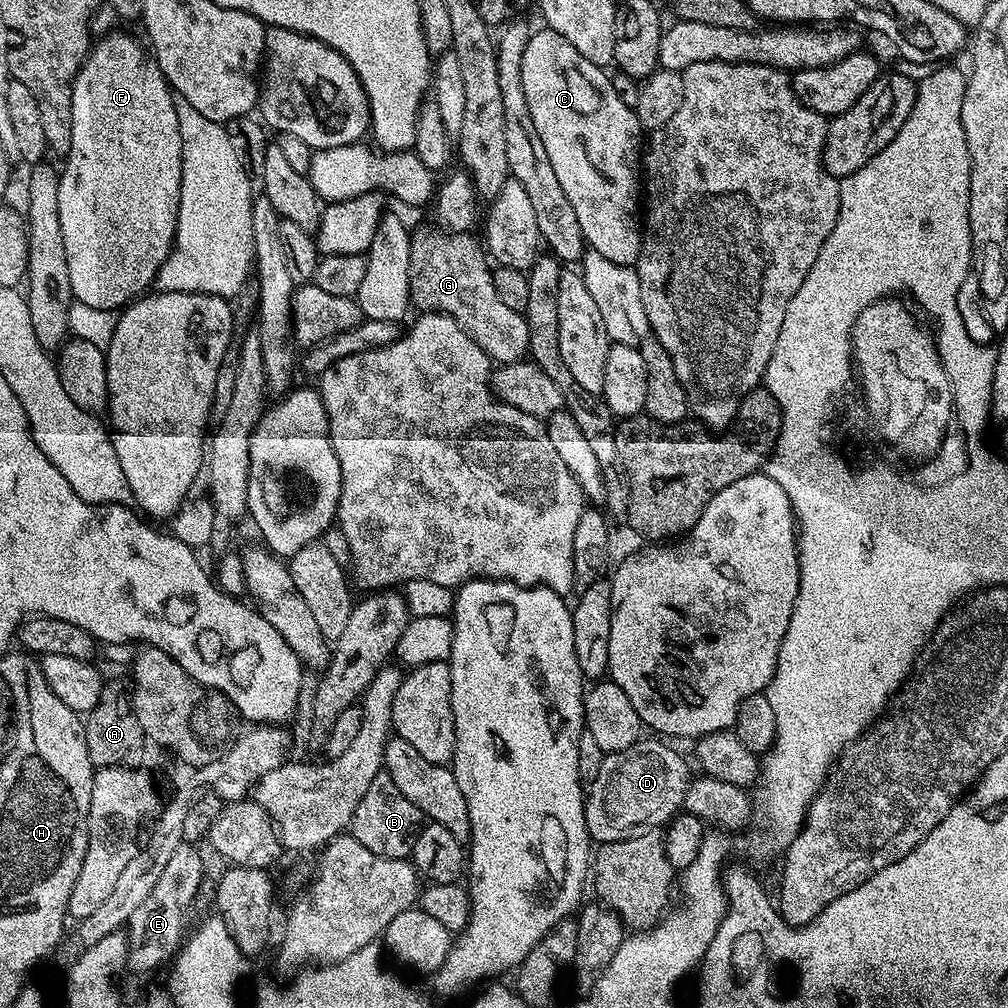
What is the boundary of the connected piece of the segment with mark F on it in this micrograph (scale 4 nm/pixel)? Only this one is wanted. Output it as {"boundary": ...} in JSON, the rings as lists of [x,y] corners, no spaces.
{"boundary":[[[113,30],[101,35],[92,45],[83,66],[72,83],[72,133],[68,160],[60,172],[58,186],[58,218],[62,222],[62,243],[66,246],[66,266],[70,274],[70,286],[75,303],[94,306],[98,310],[120,310],[126,302],[153,287],[162,262],[172,252],[172,243],[176,240],[178,222],[178,202],[182,190],[182,134],[178,130],[178,114],[174,93],[168,86],[168,80],[156,64],[156,58],[143,43],[139,44],[132,36],[121,30]]]}

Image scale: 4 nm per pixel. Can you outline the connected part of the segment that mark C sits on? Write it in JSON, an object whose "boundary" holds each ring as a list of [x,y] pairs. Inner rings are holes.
{"boundary":[[[547,26],[541,29],[529,35],[526,50],[522,50],[520,75],[526,106],[530,106],[530,118],[534,118],[534,130],[542,138],[546,158],[550,158],[550,167],[562,191],[570,198],[570,206],[574,206],[585,245],[602,254],[602,258],[610,258],[610,262],[635,265],[640,259],[642,239],[642,129],[636,109],[621,101],[612,85],[612,76],[603,67],[584,58],[554,29]]]}

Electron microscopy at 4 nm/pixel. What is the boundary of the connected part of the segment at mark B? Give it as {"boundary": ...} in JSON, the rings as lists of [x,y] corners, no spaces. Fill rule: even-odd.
{"boundary":[[[382,770],[374,778],[374,782],[370,782],[362,802],[358,802],[352,816],[350,834],[358,842],[362,842],[362,846],[366,846],[370,854],[378,854],[382,858],[406,860],[411,857],[414,842],[425,823],[424,812],[418,810],[418,806],[414,806],[414,802],[410,802],[410,798],[406,798],[406,794],[398,790],[394,778],[390,778],[390,774]]]}

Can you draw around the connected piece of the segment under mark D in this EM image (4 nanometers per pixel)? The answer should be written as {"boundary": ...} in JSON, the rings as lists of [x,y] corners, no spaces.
{"boundary":[[[641,738],[623,748],[609,751],[601,762],[598,776],[590,781],[584,797],[584,817],[588,835],[597,845],[625,840],[641,830],[663,829],[685,807],[684,799],[690,783],[688,764],[668,745],[671,743],[656,740]]]}

